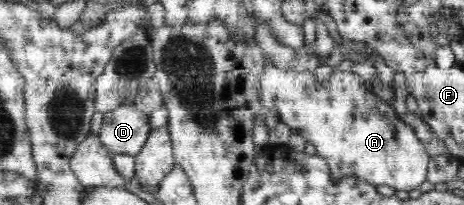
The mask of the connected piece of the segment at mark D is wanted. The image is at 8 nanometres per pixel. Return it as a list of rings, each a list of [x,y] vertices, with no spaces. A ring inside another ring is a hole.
[[[135,103],[124,104],[104,114],[99,138],[113,154],[138,155],[153,128],[150,116]]]

